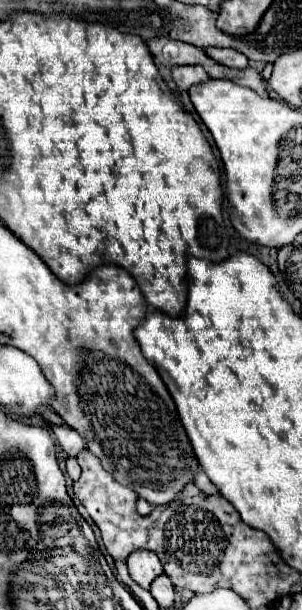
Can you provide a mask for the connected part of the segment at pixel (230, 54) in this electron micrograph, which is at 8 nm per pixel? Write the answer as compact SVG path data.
M210 46L210 48L204 48L204 52L212 60L216 60L218 64L224 64L228 68L246 68L248 66L248 58L240 52L236 52L234 48L214 48L214 46Z

